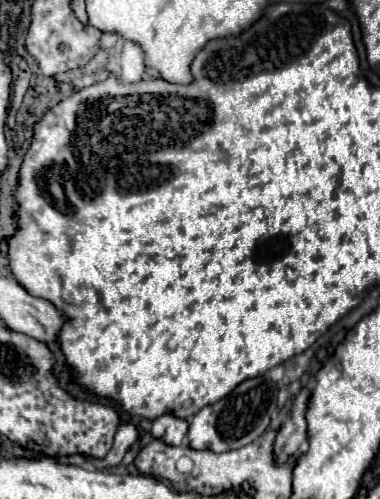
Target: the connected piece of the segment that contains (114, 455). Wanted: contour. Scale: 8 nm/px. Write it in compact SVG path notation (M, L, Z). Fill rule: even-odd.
M121 424L119 430L117 430L117 434L115 434L115 442L113 442L113 448L109 450L109 454L105 458L101 458L101 460L93 458L91 462L95 464L95 468L117 466L123 460L123 456L129 450L129 446L137 442L137 438L139 438L137 426L133 426L133 424Z

